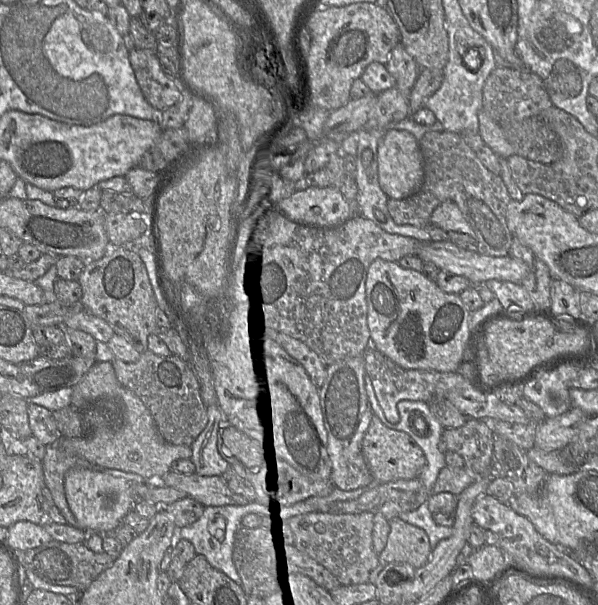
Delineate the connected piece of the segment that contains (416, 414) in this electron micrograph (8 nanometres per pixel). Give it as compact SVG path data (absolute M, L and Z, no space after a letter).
M367 373L365 375L364 380L365 380L366 393L373 413L377 417L379 417L379 419L383 422L383 424L388 428L392 430L402 431L408 434L423 450L426 458L426 465L423 468L418 478L420 479L426 490L431 494L440 471L446 466L445 454L439 449L440 439L445 428L433 415L433 413L430 410L430 407L428 406L428 403L424 401L402 400L398 402L397 409L399 412L400 420L396 424L389 422L383 412L383 409L379 404L375 390L372 386L370 376Z

